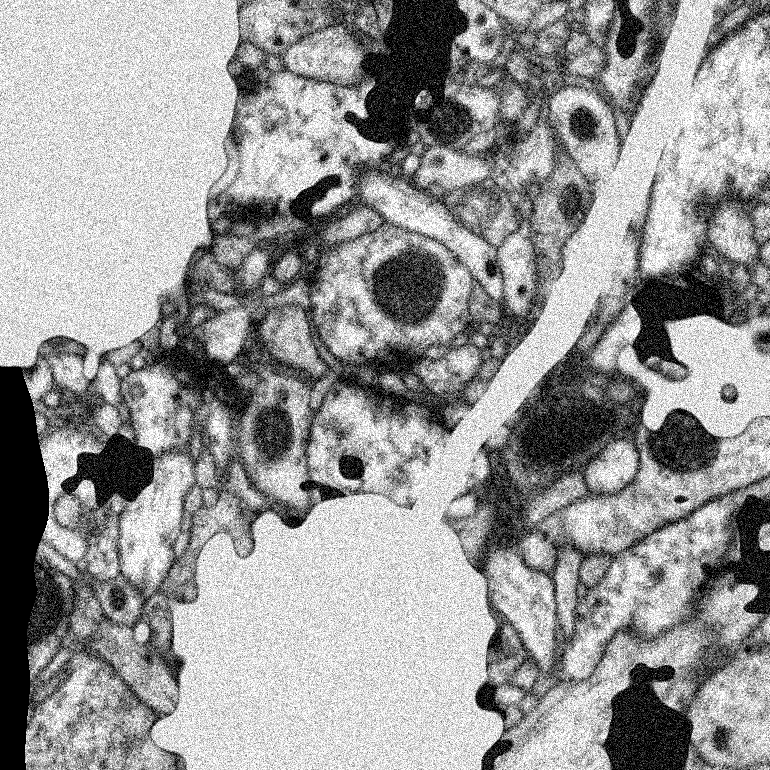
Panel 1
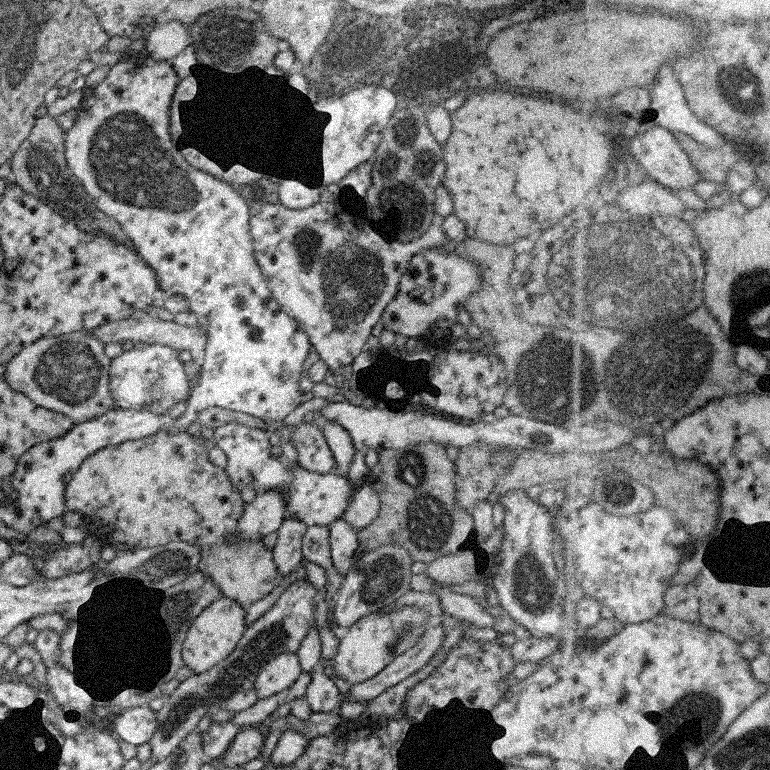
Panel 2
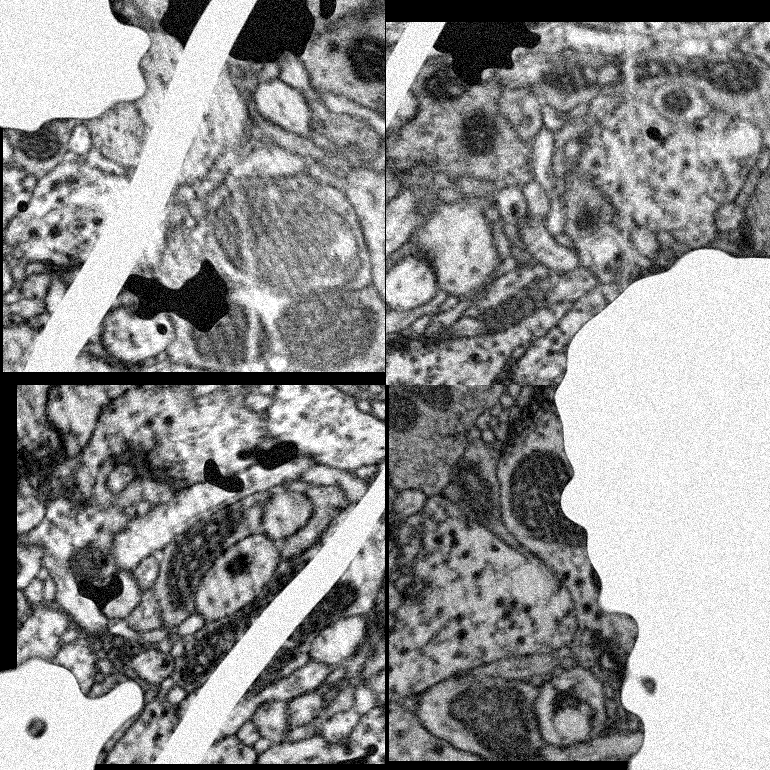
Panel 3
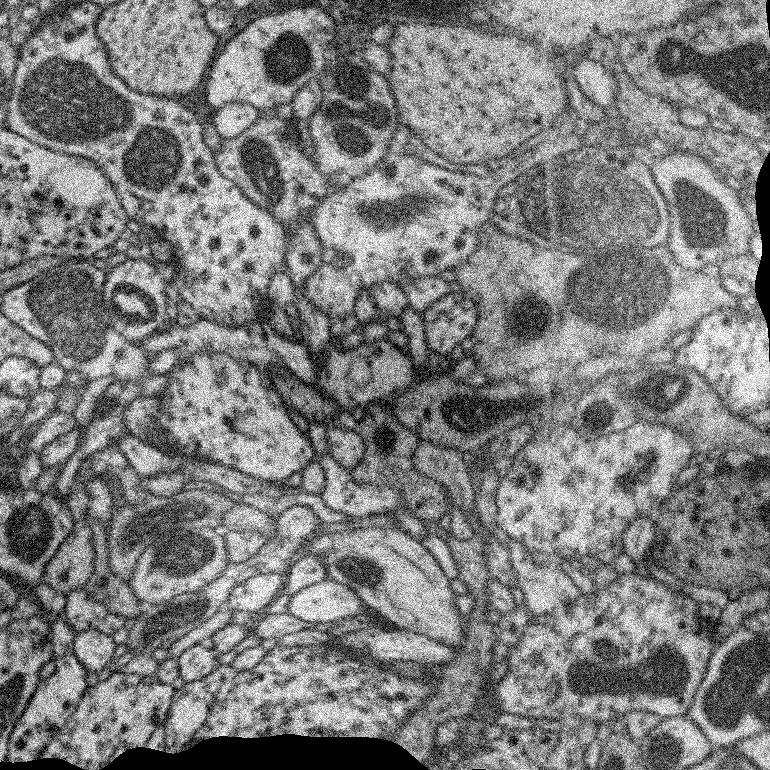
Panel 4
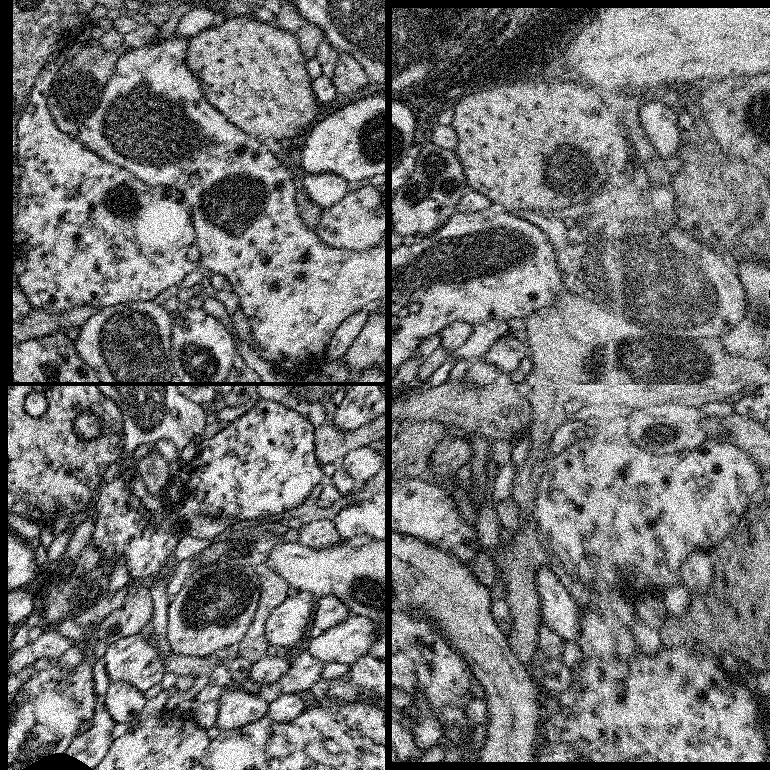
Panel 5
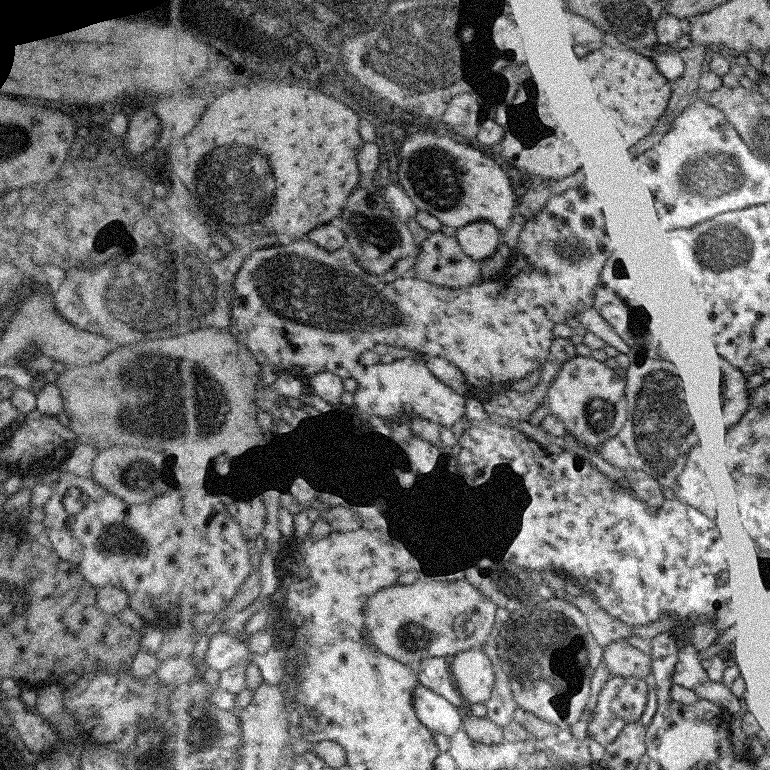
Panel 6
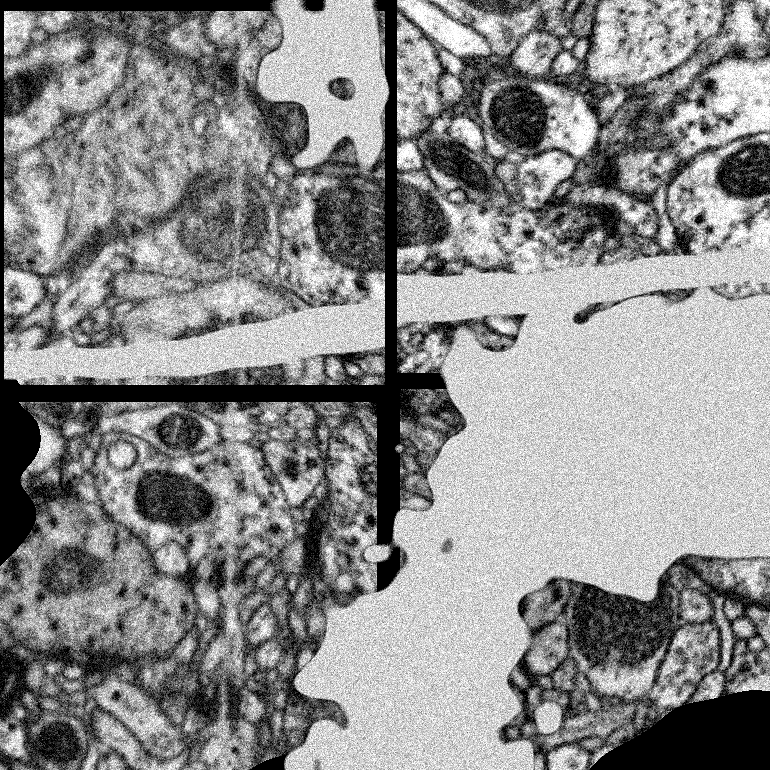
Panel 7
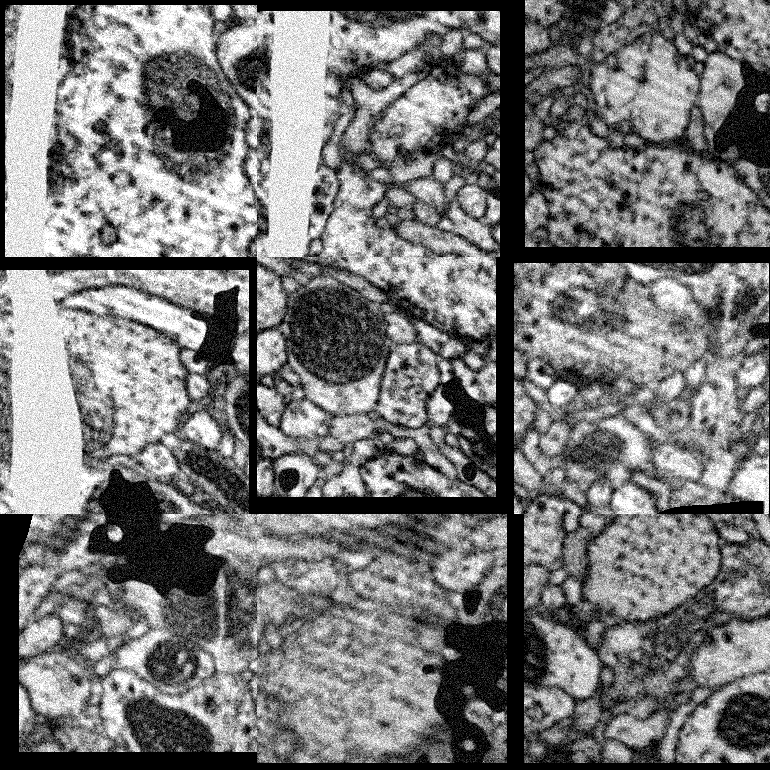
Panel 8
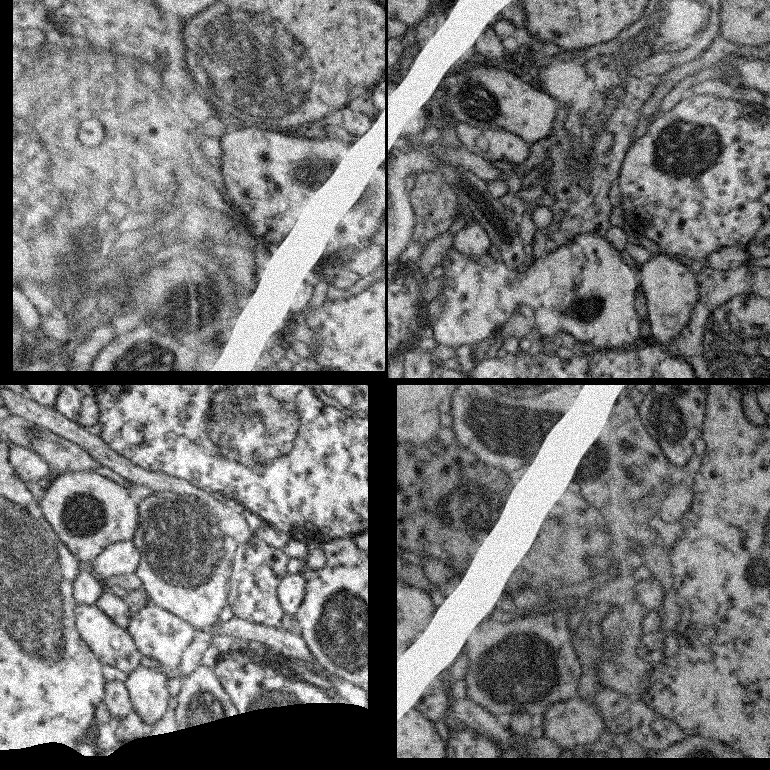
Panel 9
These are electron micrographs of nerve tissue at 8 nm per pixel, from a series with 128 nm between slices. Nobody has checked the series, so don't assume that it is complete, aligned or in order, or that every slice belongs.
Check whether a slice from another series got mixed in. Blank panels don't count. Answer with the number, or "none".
1

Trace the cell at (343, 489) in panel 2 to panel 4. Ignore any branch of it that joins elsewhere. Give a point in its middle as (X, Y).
(233, 416)

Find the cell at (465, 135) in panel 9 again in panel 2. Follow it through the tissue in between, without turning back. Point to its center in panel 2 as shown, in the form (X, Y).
(298, 191)

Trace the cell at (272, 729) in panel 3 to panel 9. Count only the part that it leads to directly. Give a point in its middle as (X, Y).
(148, 690)

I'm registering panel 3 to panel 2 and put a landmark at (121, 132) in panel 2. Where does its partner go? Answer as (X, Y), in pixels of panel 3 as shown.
(543, 471)

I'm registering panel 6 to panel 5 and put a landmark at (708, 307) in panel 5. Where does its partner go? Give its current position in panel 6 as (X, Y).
(98, 301)

